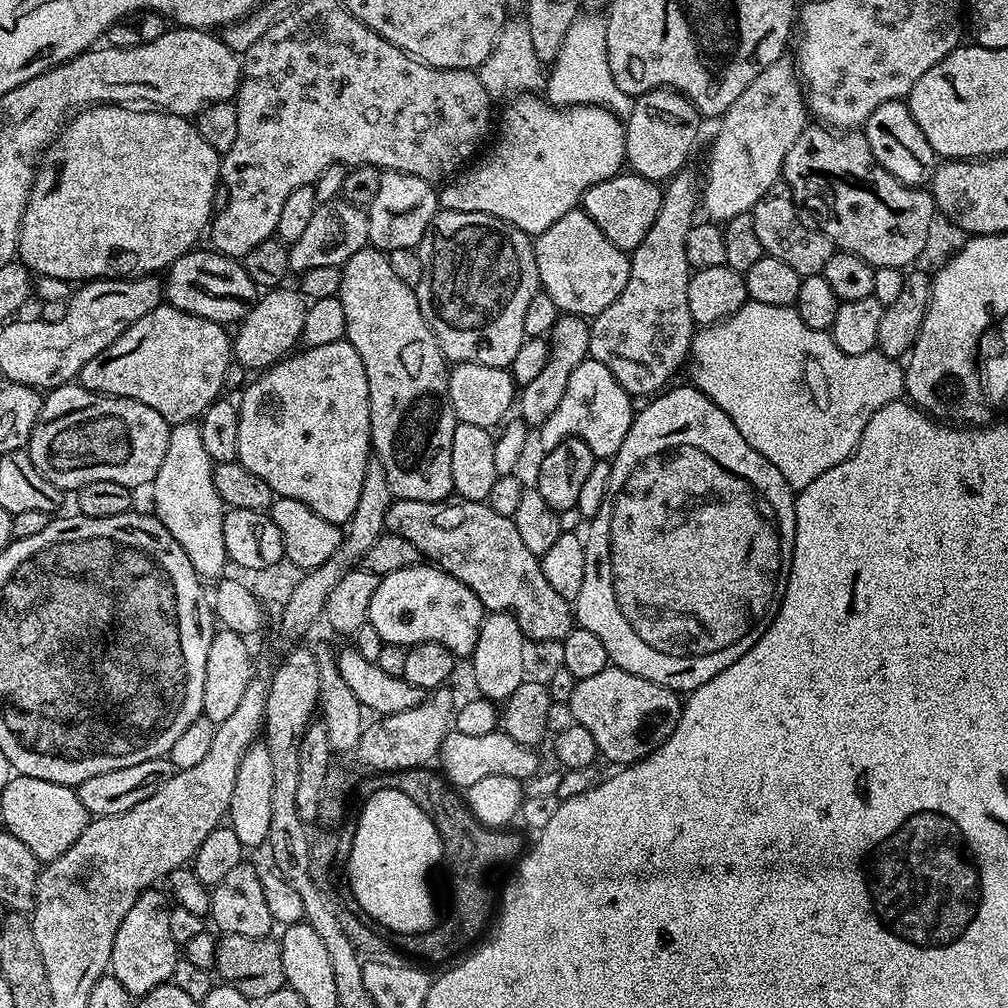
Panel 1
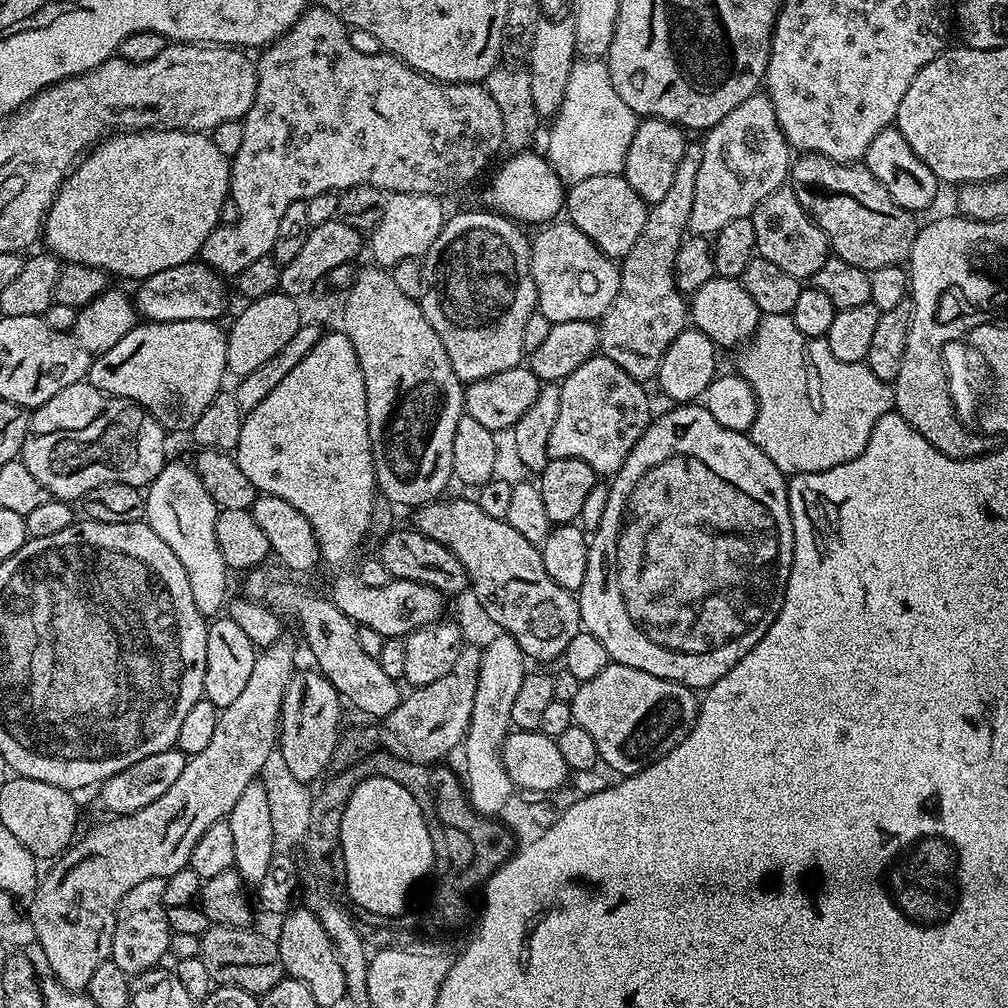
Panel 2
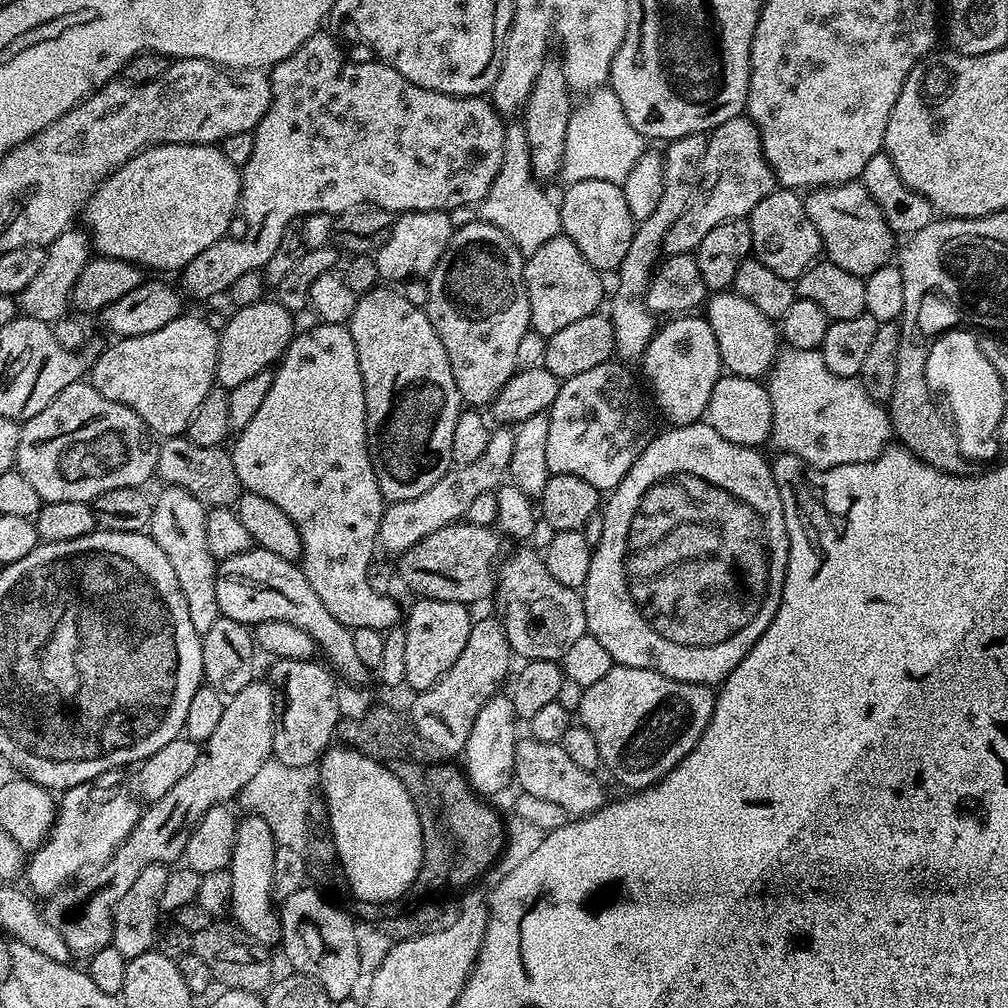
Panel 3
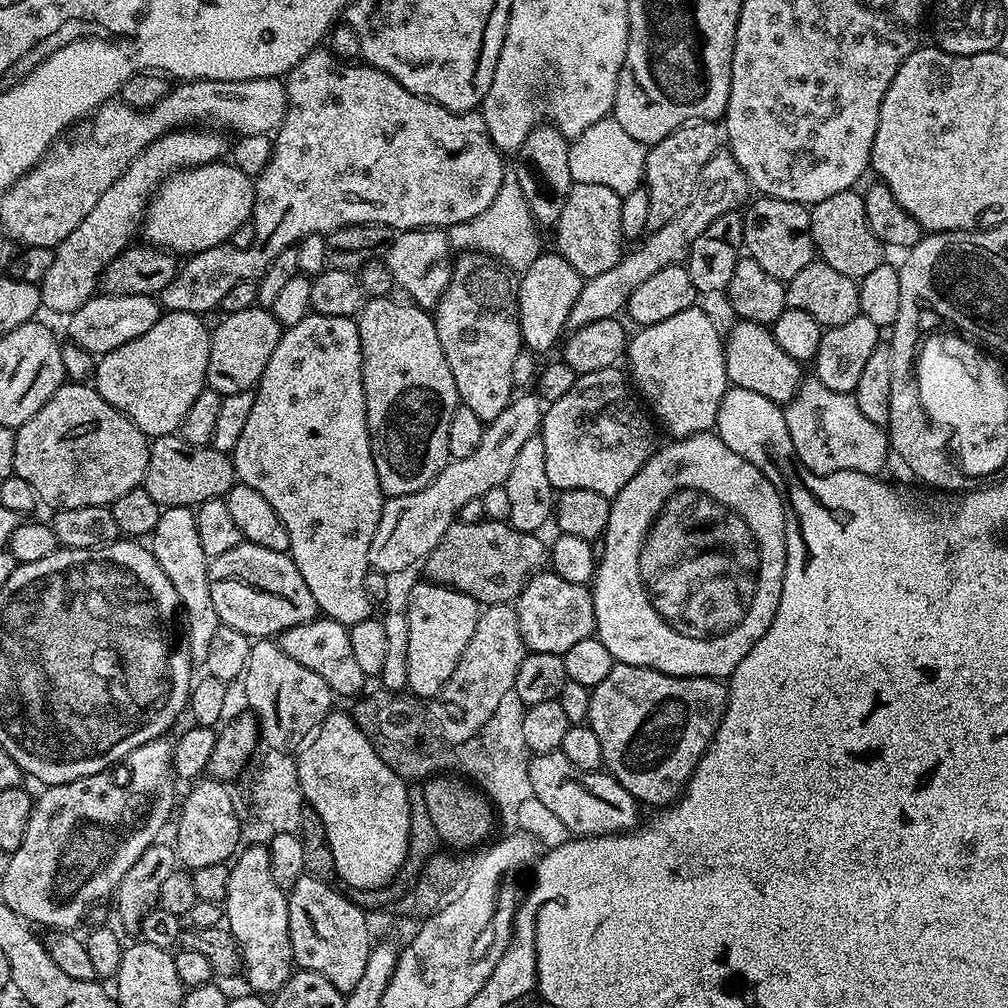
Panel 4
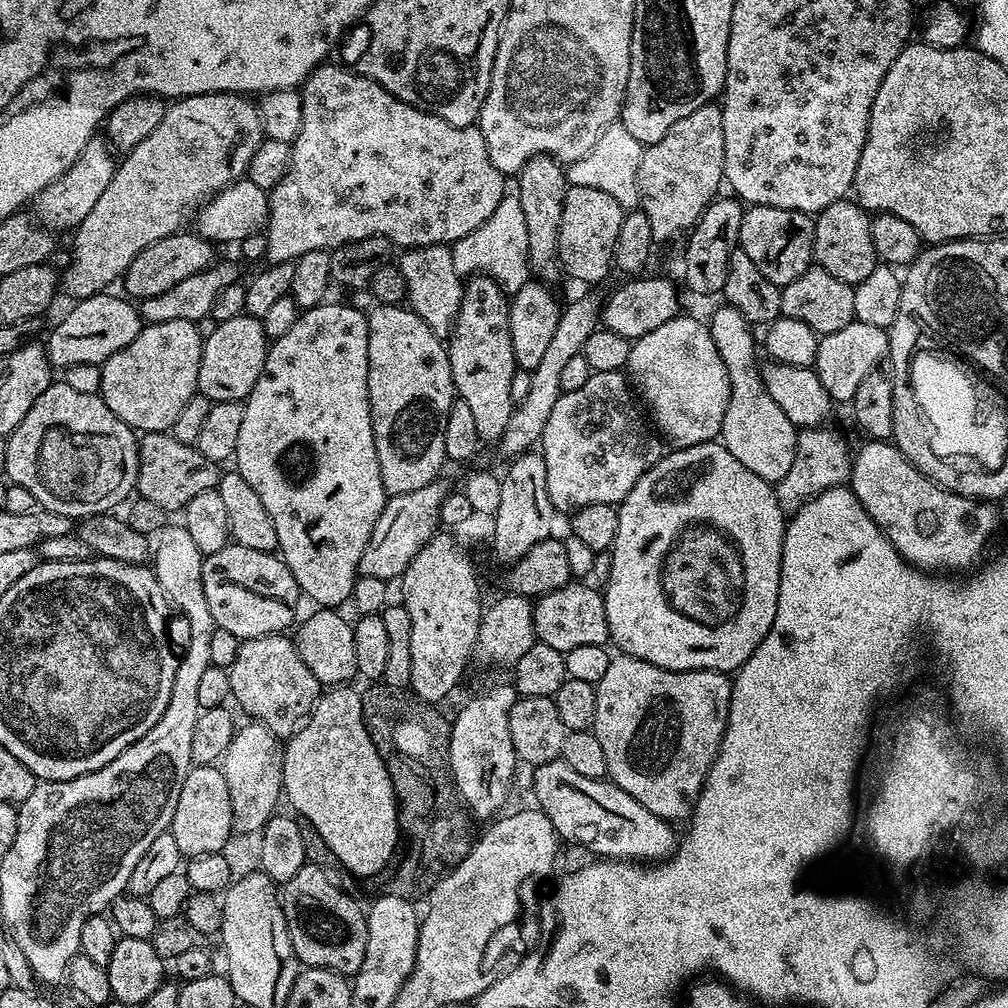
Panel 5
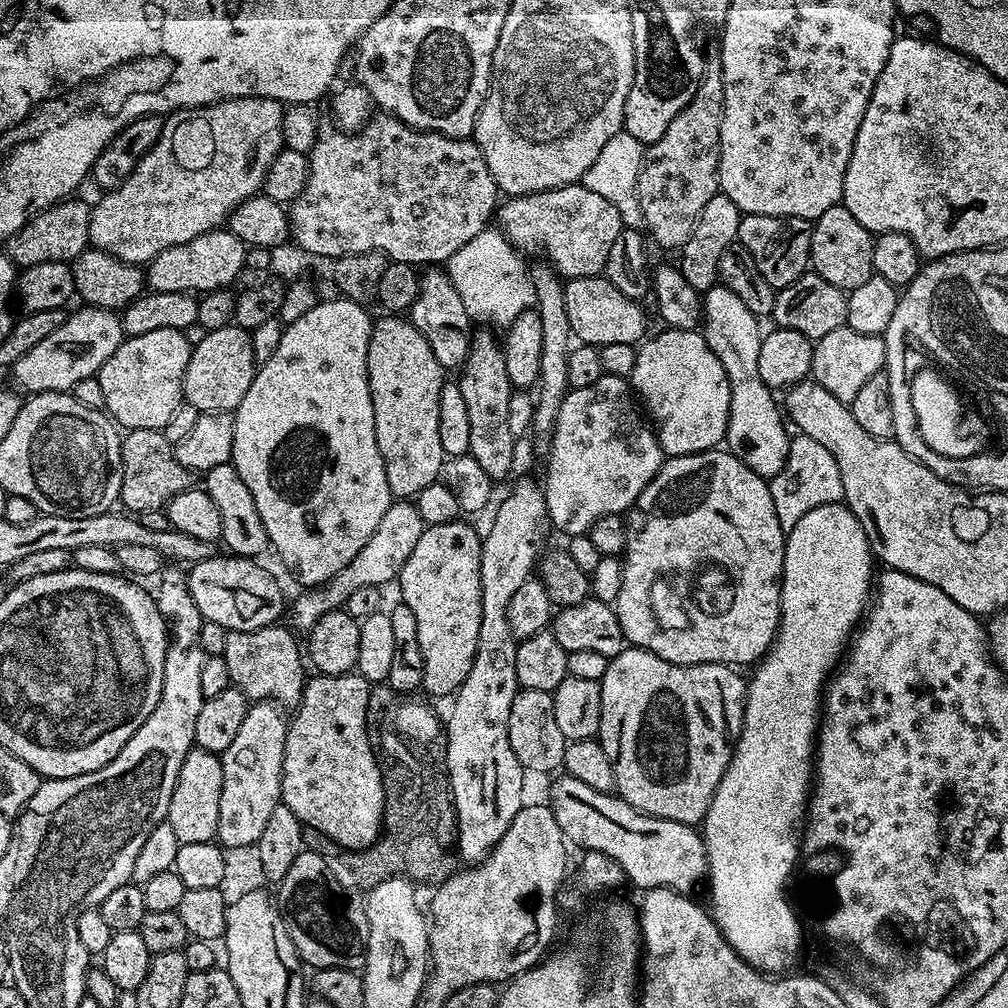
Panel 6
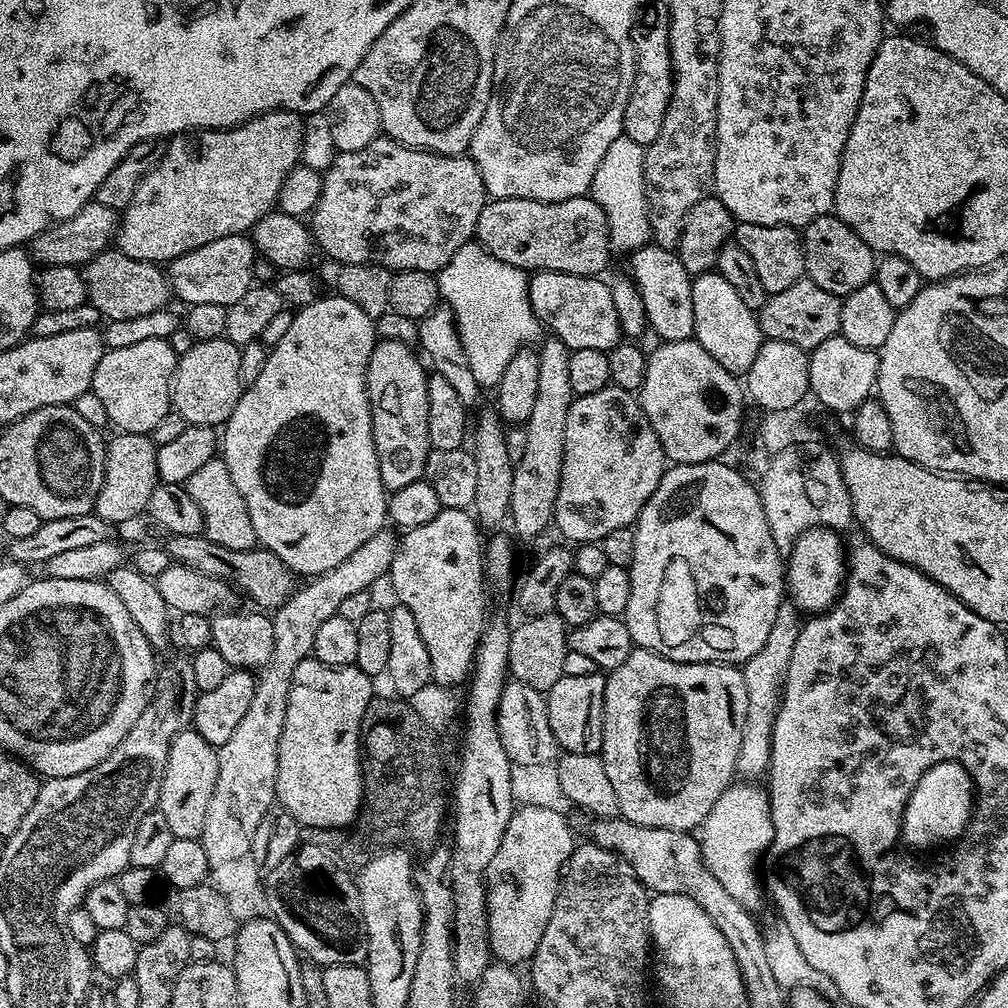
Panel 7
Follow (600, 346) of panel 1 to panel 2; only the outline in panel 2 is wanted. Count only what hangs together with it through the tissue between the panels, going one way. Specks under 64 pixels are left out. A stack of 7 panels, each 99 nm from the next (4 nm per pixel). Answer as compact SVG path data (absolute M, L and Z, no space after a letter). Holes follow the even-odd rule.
M689 143L682 154L682 162L678 162L678 171L674 174L674 186L670 186L662 202L651 205L648 209L646 226L642 226L642 234L638 234L638 242L630 246L630 254L622 257L620 264L620 285L614 302L610 302L610 310L598 321L600 329L599 351L614 366L622 366L630 378L641 382L651 381L660 368L666 350L670 350L670 342L678 338L690 324L690 304L685 293L678 290L674 278L674 262L678 258L680 243L686 239L689 231L690 210L694 210L694 185L698 183L698 166L702 166L702 147L699 143Z

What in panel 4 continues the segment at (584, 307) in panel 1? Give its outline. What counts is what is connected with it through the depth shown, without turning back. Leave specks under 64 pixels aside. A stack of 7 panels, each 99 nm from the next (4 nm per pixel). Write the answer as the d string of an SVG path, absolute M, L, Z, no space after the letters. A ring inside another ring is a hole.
M541 251L539 254L536 254L541 254L541 256L533 255L529 259L527 268L523 269L522 275L519 277L516 289L518 294L518 314L520 315L520 338L523 347L527 351L537 354L550 351L555 346L556 339L558 339L558 344L558 341L561 339L560 334L563 331L565 333L568 325L568 318L570 310L574 307L574 301L577 300L578 294L582 294L582 286L585 281L585 277L580 276L578 270L574 270L574 266L570 266L570 262L566 262L566 258L561 256L559 251L551 251Z

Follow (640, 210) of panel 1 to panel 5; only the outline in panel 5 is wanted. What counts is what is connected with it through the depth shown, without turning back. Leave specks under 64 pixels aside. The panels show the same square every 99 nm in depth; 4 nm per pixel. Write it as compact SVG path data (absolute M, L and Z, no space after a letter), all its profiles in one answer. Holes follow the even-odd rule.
M590 186L569 187L564 196L564 209L562 210L562 222L558 234L559 261L563 271L568 272L576 280L584 284L596 284L608 276L608 271L614 268L614 242L618 242L618 226L622 226L622 218L625 209L610 198L610 194L602 194L602 190L590 190Z

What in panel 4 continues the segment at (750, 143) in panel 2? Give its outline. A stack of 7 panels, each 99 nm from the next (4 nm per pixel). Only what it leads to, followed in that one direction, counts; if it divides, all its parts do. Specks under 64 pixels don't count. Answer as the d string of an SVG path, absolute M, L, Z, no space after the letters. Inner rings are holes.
M716 152L714 158L710 158L710 162L706 162L702 170L698 186L690 198L690 206L686 206L686 210L682 210L678 218L666 222L666 226L658 230L648 232L639 243L629 247L621 255L620 261L610 266L610 270L585 279L582 294L578 294L574 307L570 310L567 327L575 330L582 326L590 326L590 322L602 322L602 318L619 317L625 311L630 294L634 294L634 290L638 290L638 286L642 286L646 278L658 274L658 270L666 270L666 266L684 264L692 249L694 238L698 238L698 234L702 234L702 230L706 230L706 226L710 226L714 218L737 211L749 199L748 192L750 193L750 185L746 174L742 166L738 166L731 152Z

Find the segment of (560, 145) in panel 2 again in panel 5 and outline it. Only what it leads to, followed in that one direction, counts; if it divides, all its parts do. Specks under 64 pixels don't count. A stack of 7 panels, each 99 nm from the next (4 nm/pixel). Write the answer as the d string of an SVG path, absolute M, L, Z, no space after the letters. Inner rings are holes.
M619 122L611 124L609 128L602 130L598 142L594 142L594 146L590 149L590 154L578 158L567 167L566 175L569 185L571 187L590 186L590 190L602 190L602 194L610 194L610 198L614 198L614 202L618 202L620 208L625 210L639 209L638 162L642 162L644 150L645 145L640 144L638 138L634 138L634 134L630 134L630 130L626 130L624 124Z

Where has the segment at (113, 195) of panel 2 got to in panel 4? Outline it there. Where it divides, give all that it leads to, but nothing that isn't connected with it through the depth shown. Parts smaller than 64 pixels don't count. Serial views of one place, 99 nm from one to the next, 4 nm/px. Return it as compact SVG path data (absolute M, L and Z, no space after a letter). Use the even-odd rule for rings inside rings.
M230 162L182 168L173 172L148 201L142 225L143 239L153 248L165 248L173 254L191 254L227 244L234 229L251 220L255 193L253 177L242 174L242 170Z

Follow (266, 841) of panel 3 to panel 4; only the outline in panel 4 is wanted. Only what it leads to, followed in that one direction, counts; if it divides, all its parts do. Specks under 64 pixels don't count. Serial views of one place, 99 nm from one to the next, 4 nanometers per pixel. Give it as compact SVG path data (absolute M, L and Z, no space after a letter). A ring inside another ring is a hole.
M265 845L241 847L231 861L230 886L226 886L222 916L240 947L242 976L248 979L252 987L249 989L256 994L274 994L292 976L294 961L288 925L288 898L285 889L274 882L274 874L270 874L270 854Z

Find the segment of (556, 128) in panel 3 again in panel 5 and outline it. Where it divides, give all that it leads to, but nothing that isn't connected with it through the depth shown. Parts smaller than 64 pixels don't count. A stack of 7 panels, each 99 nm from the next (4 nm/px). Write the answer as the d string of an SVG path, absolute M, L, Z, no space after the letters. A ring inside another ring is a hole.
M535 156L526 162L526 166L520 168L515 180L515 191L522 202L522 214L519 219L524 223L522 238L528 251L528 271L540 283L556 286L560 276L562 277L558 234L562 222L564 196L570 187L565 169L551 156Z

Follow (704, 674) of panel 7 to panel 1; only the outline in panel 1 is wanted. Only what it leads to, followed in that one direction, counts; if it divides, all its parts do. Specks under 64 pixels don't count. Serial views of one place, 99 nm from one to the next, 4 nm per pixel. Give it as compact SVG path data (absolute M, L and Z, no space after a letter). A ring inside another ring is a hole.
M609 666L598 670L591 678L577 680L574 694L570 694L567 704L575 723L586 726L598 746L600 756L608 759L612 766L637 764L646 758L678 726L682 700L677 693L658 686L638 674L626 674L626 670Z

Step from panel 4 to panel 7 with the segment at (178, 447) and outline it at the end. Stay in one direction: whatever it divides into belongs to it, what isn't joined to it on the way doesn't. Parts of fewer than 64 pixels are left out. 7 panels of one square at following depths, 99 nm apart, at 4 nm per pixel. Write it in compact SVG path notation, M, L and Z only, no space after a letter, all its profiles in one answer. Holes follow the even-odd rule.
M120 432L113 440L109 439L104 454L104 477L102 486L98 490L94 515L102 518L107 524L119 526L135 516L143 517L148 507L150 494L156 489L158 477L156 474L156 450L157 445L153 444L151 435L142 432Z

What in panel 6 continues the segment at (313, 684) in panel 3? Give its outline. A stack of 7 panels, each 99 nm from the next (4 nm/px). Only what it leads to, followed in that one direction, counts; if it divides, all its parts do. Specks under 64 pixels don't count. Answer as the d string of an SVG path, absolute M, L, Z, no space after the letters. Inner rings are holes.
M274 623L258 630L226 631L226 650L223 657L226 670L230 670L231 687L242 690L242 694L246 694L249 701L296 706L304 694L305 661L302 659L301 645L300 648L296 645L297 637L293 629L288 626L280 627L279 623Z

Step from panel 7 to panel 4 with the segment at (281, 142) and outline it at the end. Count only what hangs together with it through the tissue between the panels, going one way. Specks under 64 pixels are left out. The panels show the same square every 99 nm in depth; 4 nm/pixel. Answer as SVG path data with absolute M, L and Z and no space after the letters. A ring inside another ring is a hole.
M189 126L186 128L177 128L175 132L168 132L164 136L159 136L154 142L150 142L150 146L146 146L146 150L142 150L142 154L138 154L138 158L134 158L134 162L130 162L130 166L126 166L126 170L118 178L118 182L114 182L114 186L110 186L110 190L106 190L106 194L102 194L102 198L98 198L98 202L94 202L94 210L90 210L90 214L86 214L86 218L82 218L82 222L78 222L78 226L74 226L74 230L70 230L70 234L64 241L57 244L53 254L53 261L46 274L38 283L40 289L40 303L45 309L49 308L52 312L64 312L63 314L71 314L77 312L87 300L91 300L97 295L97 288L100 282L102 270L114 262L114 258L118 258L118 254L122 254L124 248L129 247L133 243L134 237L137 235L138 226L144 223L144 211L148 209L148 201L152 199L154 193L159 189L160 185L172 175L182 168L194 168L197 164L214 164L221 159L220 156L229 151L229 141L224 141L219 131L209 130L204 126Z

